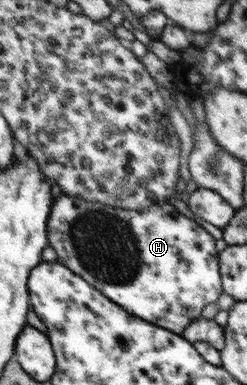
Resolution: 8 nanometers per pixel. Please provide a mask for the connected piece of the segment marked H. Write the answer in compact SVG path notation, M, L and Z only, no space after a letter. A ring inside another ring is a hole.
M61 194L54 199L49 217L47 236L49 246L56 250L57 261L81 275L124 311L148 323L180 336L186 326L201 318L202 309L216 302L223 292L214 237L197 222L178 212L170 201L136 211Z

